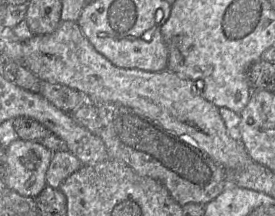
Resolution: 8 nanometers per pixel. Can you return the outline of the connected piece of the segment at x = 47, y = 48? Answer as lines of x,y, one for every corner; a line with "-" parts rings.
62,21
52,33
34,35
22,45
22,64
41,81
80,91
92,103
120,103
138,110
166,130
196,143
225,170
241,169
252,162
241,141
228,135
219,107
203,98
197,81
168,69
151,72
117,67
96,51
75,21

